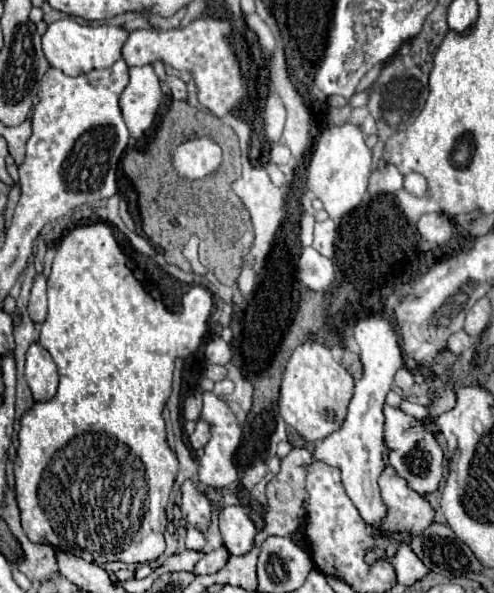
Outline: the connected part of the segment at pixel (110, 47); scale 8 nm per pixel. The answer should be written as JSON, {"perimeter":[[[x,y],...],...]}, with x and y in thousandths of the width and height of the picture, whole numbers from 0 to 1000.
{"perimeter":[[[121,32],[97,42],[85,59],[85,83],[97,106],[134,126],[166,126],[190,116],[219,116],[247,96],[251,69],[259,66],[259,52],[227,42],[178,42],[158,39],[154,32]]]}

